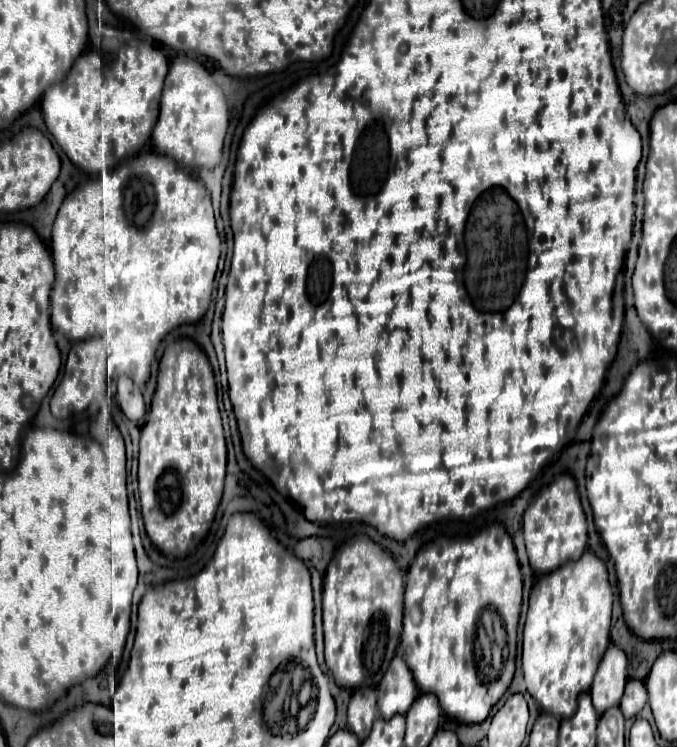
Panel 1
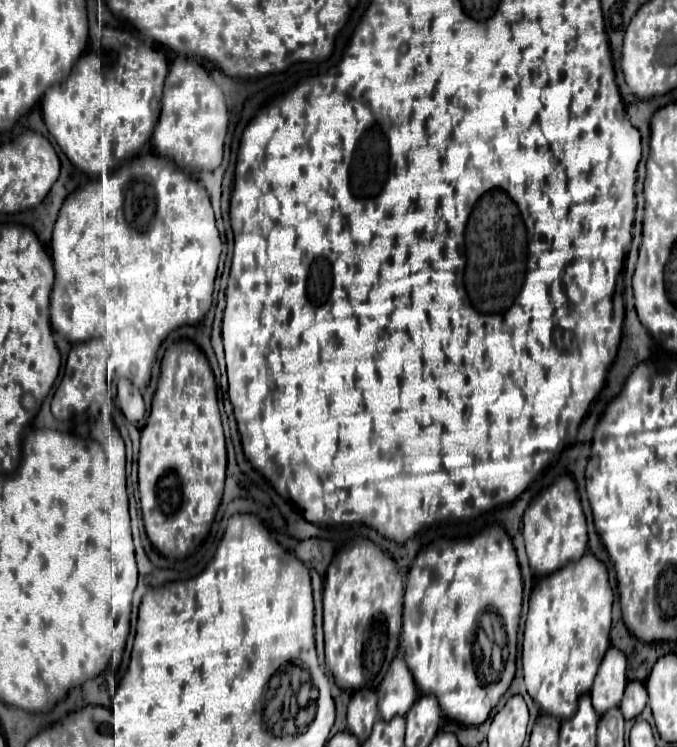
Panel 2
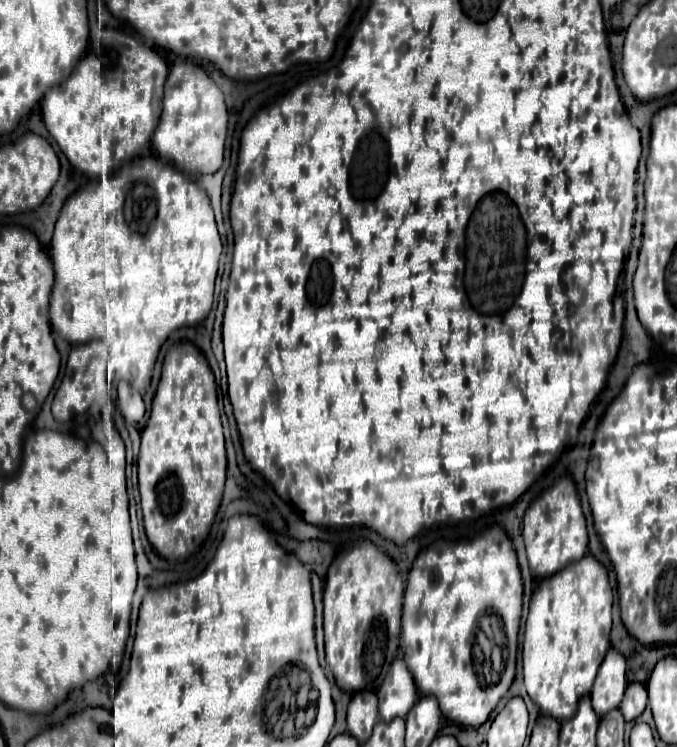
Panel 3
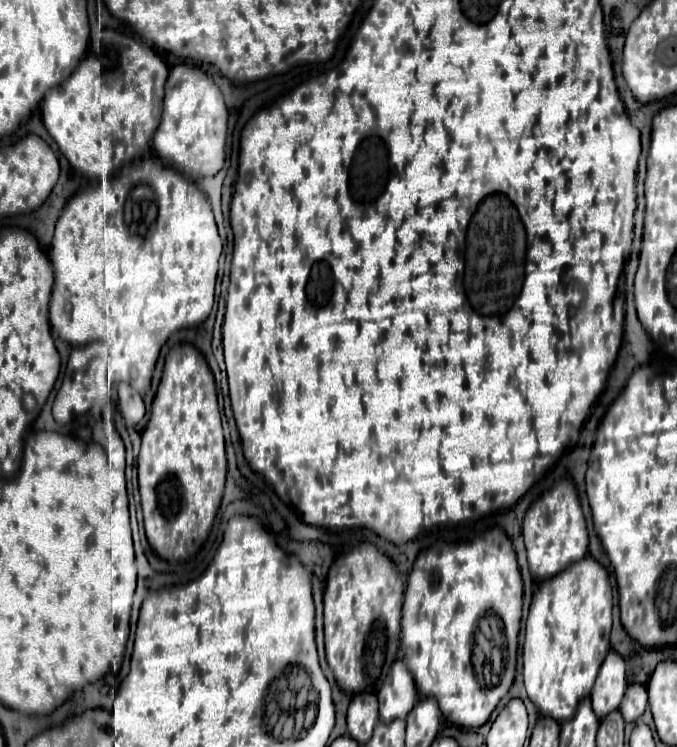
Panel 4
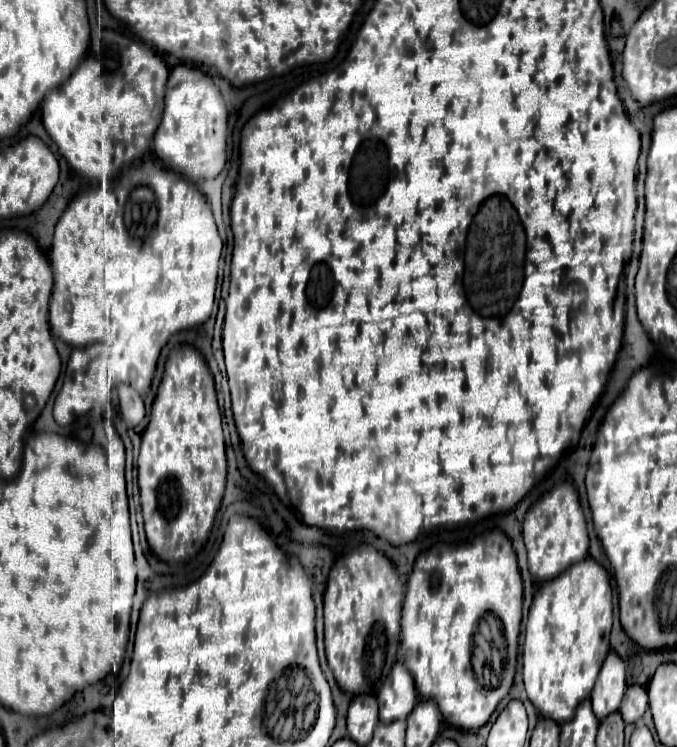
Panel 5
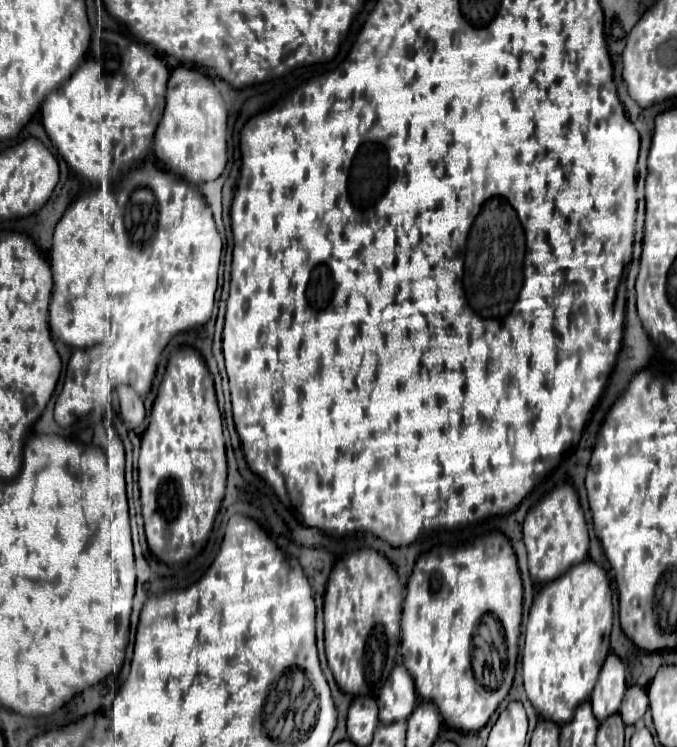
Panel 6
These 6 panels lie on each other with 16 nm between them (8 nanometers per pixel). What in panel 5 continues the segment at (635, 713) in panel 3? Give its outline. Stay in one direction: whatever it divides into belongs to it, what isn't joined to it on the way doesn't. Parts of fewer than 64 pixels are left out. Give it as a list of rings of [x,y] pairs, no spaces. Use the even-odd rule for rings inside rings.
[[[632,684],[628,686],[622,706],[620,706],[620,714],[624,716],[624,722],[638,722],[642,718],[642,714],[648,708],[648,694],[646,688],[640,684]]]

